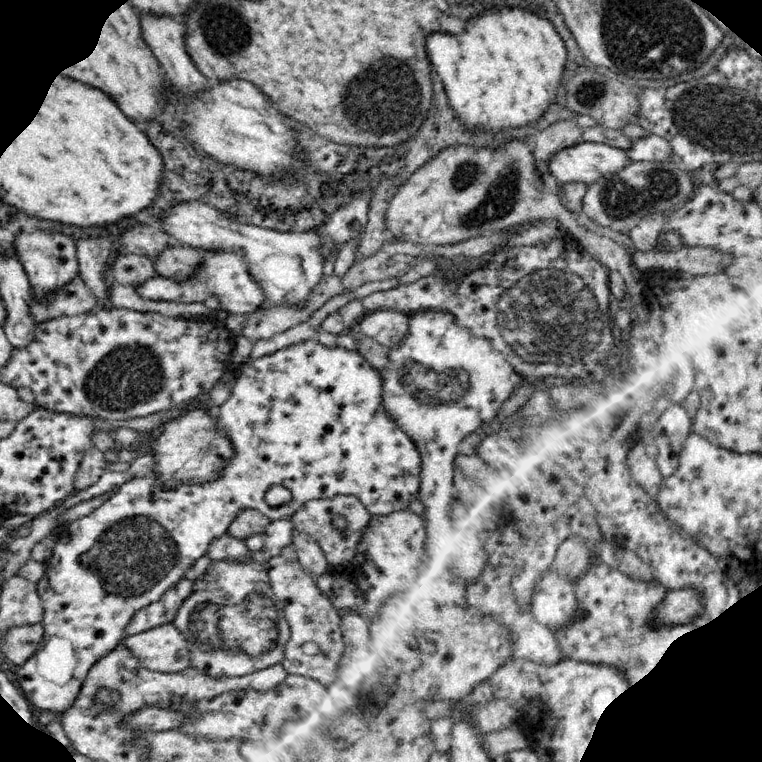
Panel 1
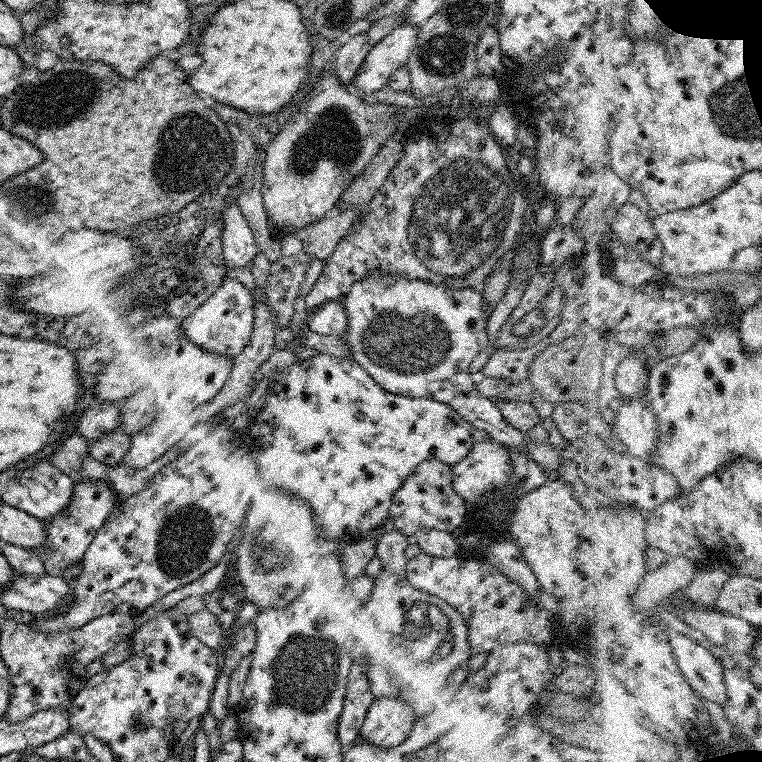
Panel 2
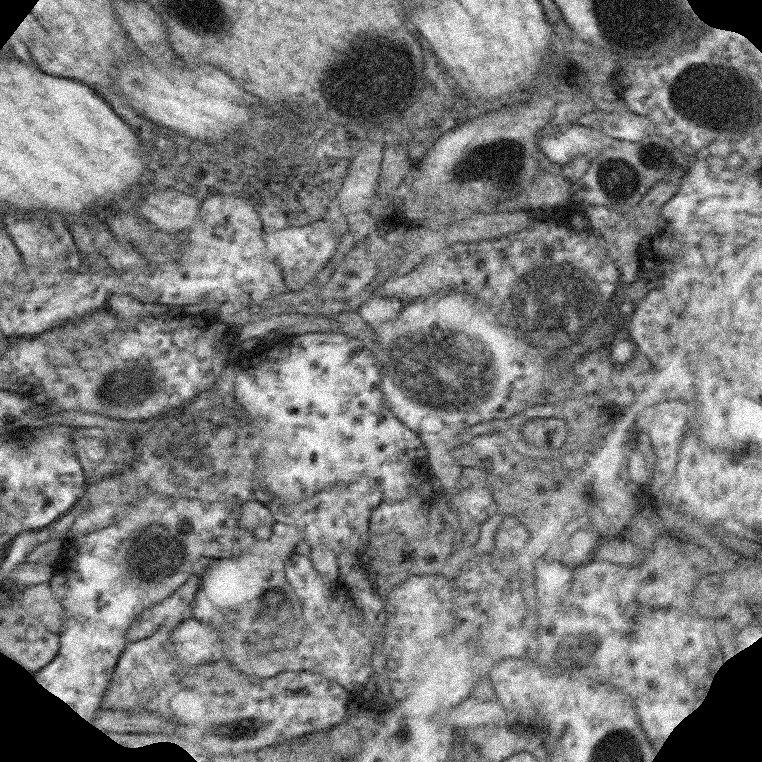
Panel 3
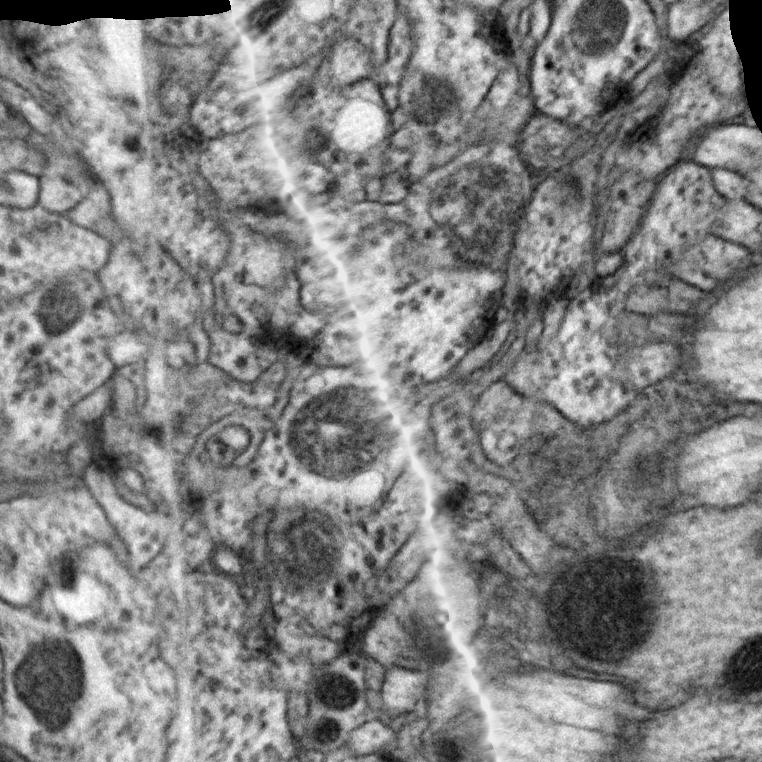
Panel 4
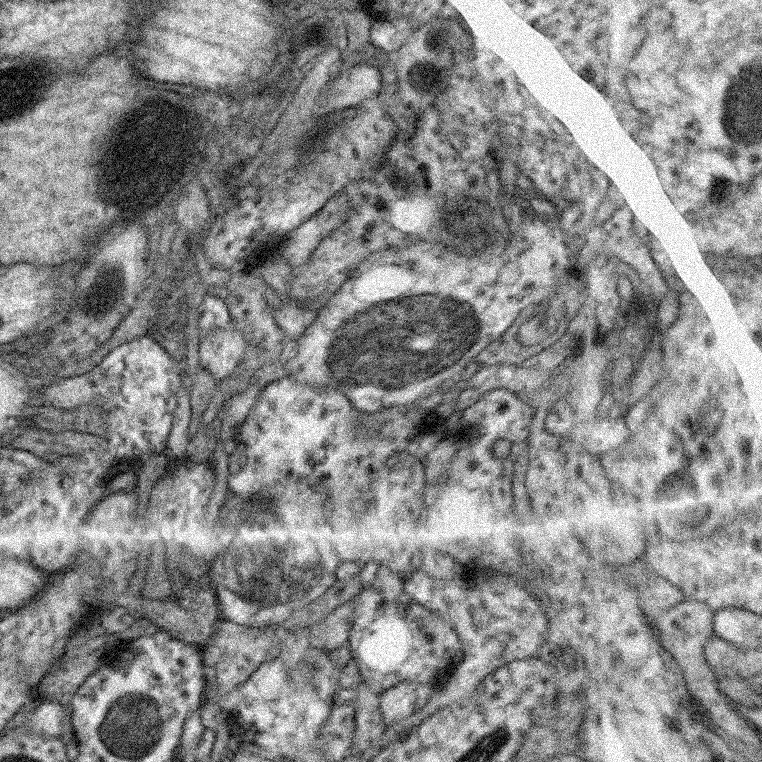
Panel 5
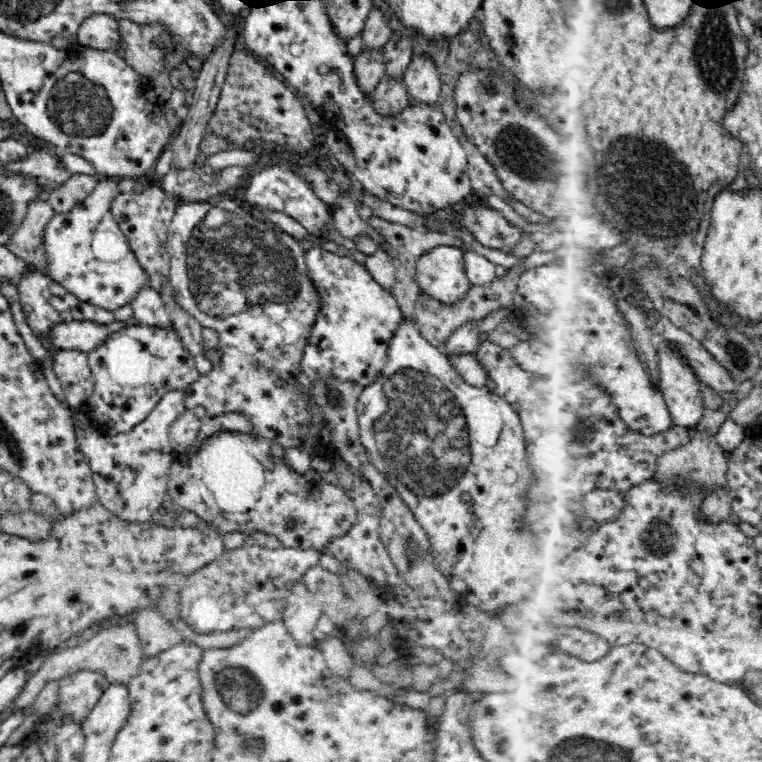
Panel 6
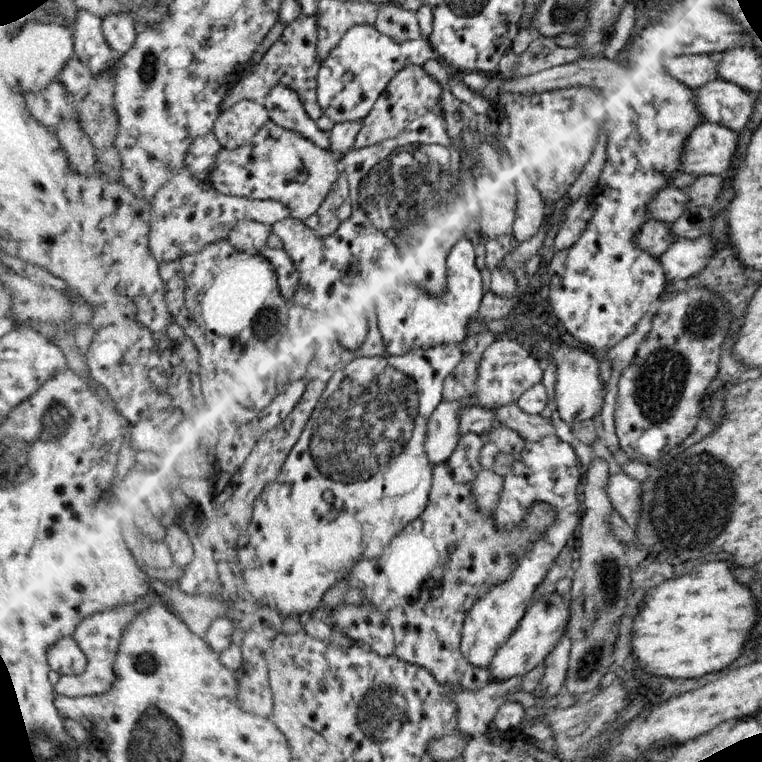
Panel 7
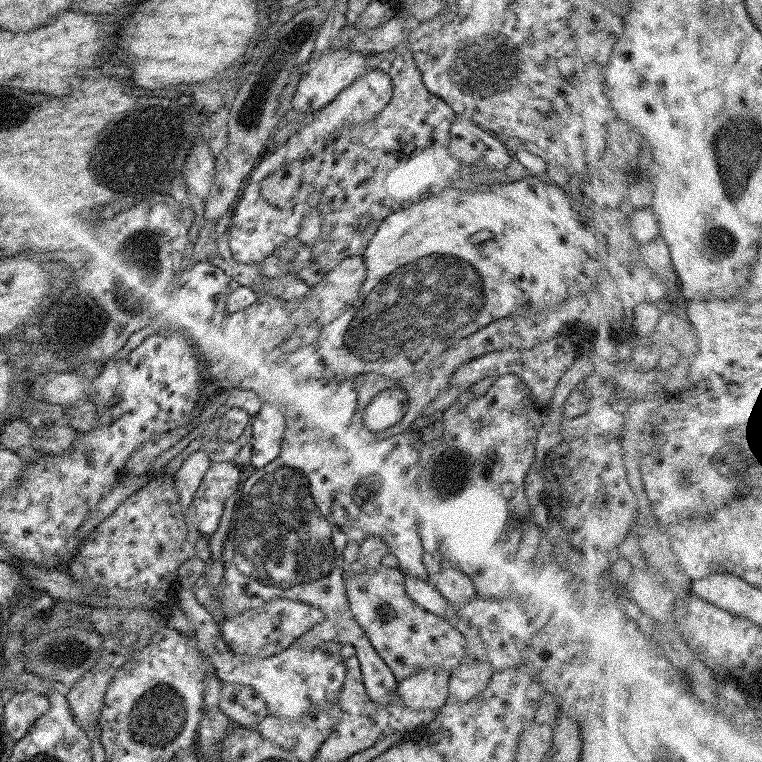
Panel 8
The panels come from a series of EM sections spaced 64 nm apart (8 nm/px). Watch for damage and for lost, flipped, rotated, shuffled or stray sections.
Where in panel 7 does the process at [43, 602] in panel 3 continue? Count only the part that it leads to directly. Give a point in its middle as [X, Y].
[334, 17]

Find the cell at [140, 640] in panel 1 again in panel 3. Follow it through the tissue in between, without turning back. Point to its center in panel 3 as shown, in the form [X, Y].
[192, 643]

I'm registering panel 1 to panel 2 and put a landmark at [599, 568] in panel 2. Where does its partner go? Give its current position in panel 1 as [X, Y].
[432, 664]

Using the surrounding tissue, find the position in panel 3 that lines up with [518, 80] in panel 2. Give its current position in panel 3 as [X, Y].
[660, 241]

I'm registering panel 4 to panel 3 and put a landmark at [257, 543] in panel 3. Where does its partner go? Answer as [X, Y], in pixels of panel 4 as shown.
[367, 172]

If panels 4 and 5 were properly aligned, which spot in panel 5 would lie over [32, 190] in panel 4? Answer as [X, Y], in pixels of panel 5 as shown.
[720, 624]

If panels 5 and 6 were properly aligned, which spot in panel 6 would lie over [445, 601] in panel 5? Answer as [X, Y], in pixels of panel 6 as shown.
[156, 429]

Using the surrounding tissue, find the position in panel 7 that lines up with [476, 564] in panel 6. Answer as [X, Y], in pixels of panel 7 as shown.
[280, 543]

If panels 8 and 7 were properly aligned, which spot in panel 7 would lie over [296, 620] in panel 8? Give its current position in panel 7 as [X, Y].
[377, 125]

